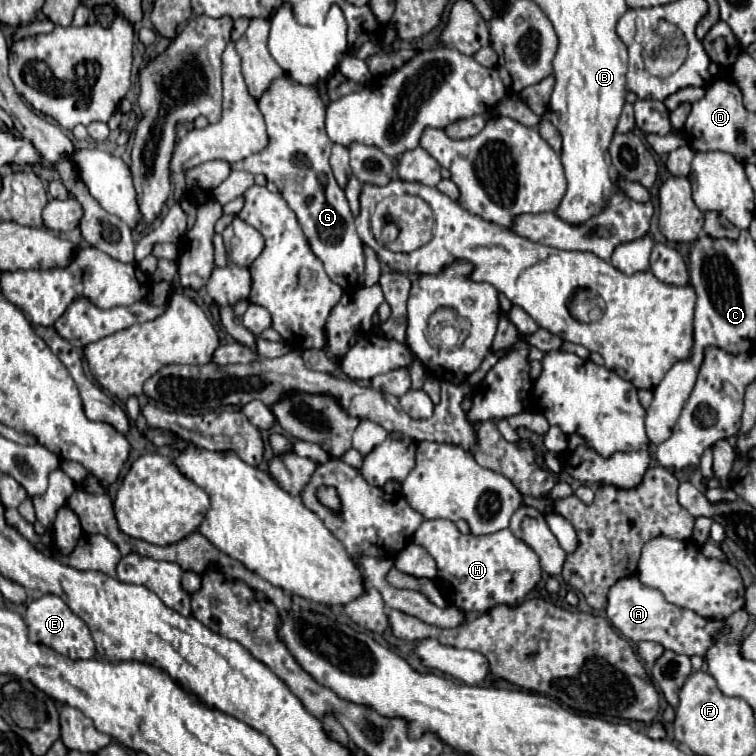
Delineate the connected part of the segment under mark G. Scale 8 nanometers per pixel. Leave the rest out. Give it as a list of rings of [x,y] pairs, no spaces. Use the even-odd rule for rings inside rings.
[[[281,75],[259,97],[259,109],[267,123],[269,145],[231,167],[253,175],[263,173],[267,181],[273,181],[287,205],[295,211],[303,233],[309,239],[313,253],[323,261],[327,275],[345,281],[337,283],[343,289],[355,287],[365,269],[363,243],[355,231],[353,213],[345,193],[337,185],[329,167],[333,143],[325,133],[325,103],[319,89],[315,85],[295,83],[295,79]]]

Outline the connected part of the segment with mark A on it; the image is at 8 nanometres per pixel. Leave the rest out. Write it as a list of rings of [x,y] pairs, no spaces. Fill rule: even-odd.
[[[625,577],[619,579],[609,589],[609,619],[627,639],[631,641],[653,641],[663,645],[665,649],[679,653],[679,655],[699,655],[705,657],[707,647],[715,641],[715,635],[723,631],[723,619],[707,619],[697,615],[691,609],[675,607],[673,603],[667,603],[659,591],[653,587],[641,585],[637,577]]]

